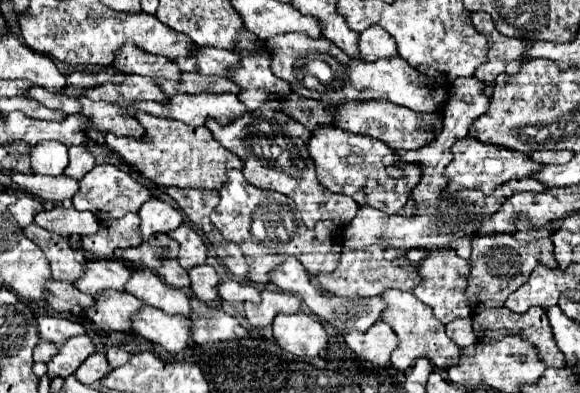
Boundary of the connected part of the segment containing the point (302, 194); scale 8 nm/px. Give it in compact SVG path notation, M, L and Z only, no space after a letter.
M263 104L259 110L245 112L231 124L221 126L215 120L209 120L205 126L213 132L215 140L223 148L245 162L243 174L249 184L293 198L307 228L315 226L319 220L331 220L337 226L345 226L357 214L359 206L353 198L345 194L333 194L317 182L313 158L309 158L309 150L305 150L305 142L309 142L311 132L281 110L273 110L269 104Z

